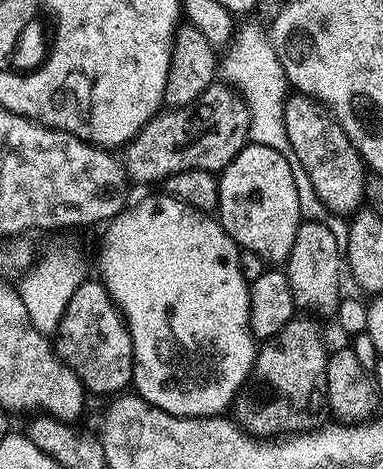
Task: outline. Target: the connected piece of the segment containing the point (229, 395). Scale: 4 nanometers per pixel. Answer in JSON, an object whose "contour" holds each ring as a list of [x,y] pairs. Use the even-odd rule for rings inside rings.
{"contour":[[[167,192],[152,194],[140,203],[133,201],[131,205],[109,218],[103,227],[104,239],[100,242],[100,274],[99,281],[104,283],[106,292],[112,297],[120,312],[121,318],[128,326],[132,351],[134,352],[134,368],[132,369],[132,386],[135,393],[148,401],[152,406],[160,406],[162,412],[182,414],[185,416],[220,416],[226,407],[231,405],[234,392],[239,390],[245,379],[252,361],[256,359],[257,339],[253,338],[248,329],[248,288],[250,283],[240,276],[240,252],[231,238],[227,237],[224,227],[219,221],[208,222],[209,215],[194,212],[190,204],[172,197]]]}

